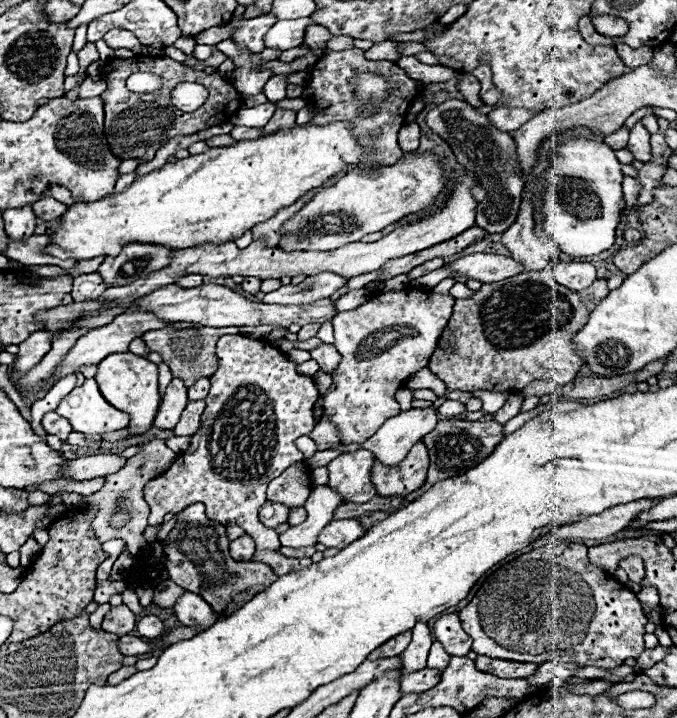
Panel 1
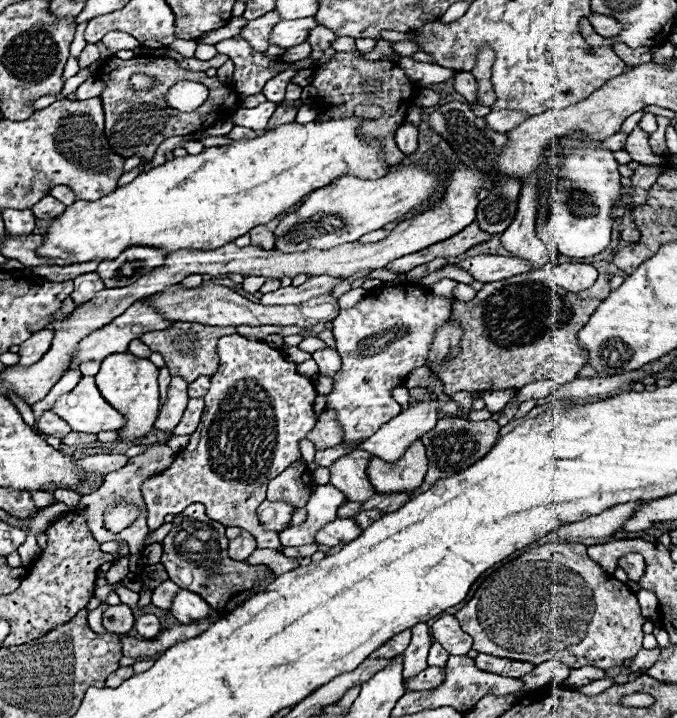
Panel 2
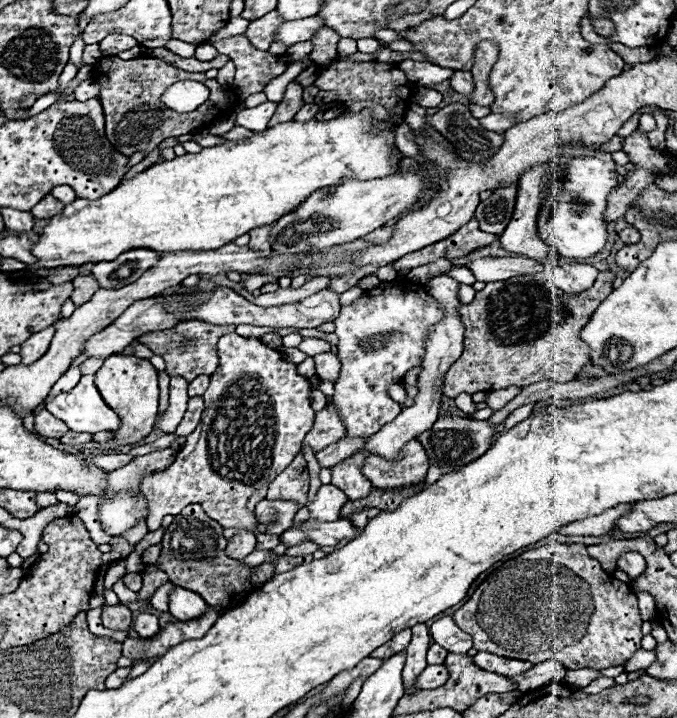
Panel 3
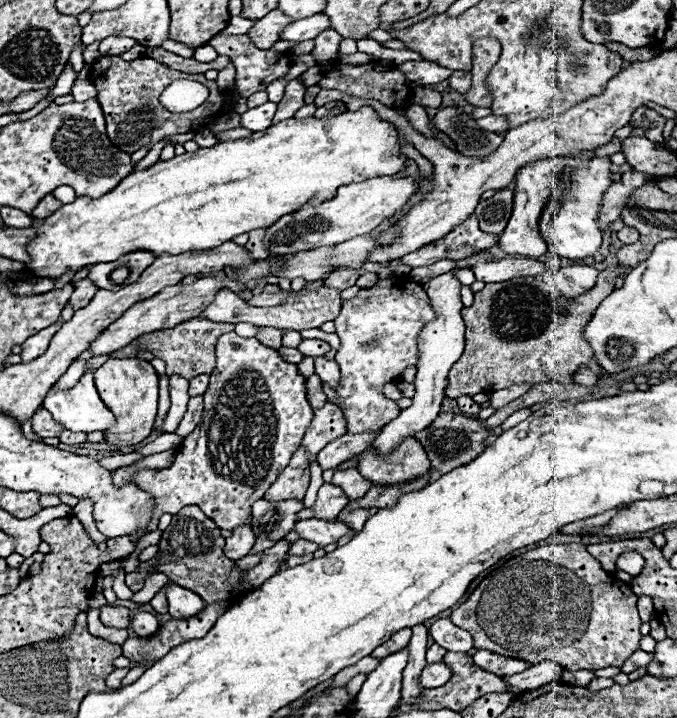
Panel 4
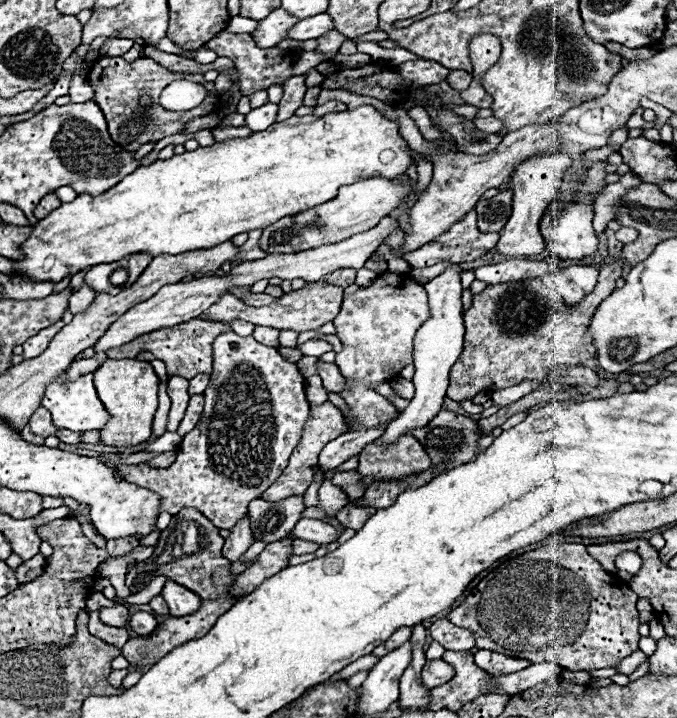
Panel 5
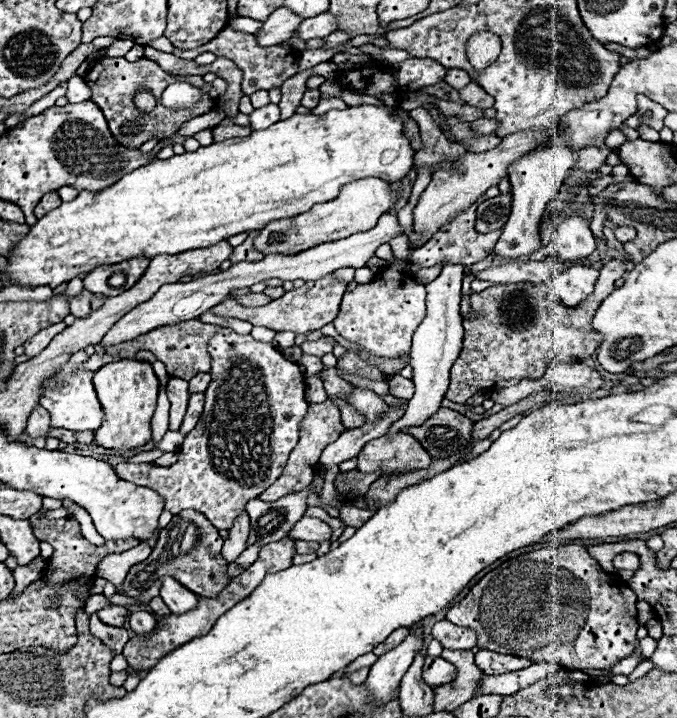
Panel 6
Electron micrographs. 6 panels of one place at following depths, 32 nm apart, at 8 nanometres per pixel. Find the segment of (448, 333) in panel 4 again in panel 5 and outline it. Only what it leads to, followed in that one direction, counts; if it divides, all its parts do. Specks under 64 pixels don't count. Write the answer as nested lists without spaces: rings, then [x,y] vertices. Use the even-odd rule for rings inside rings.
[[[452,266],[446,272],[442,272],[440,276],[436,276],[434,280],[430,280],[428,284],[424,284],[426,292],[428,292],[428,304],[430,304],[430,312],[432,318],[428,318],[420,332],[416,334],[416,358],[414,358],[414,366],[416,366],[416,374],[414,374],[414,386],[416,386],[416,394],[410,402],[408,408],[404,408],[396,420],[392,420],[384,434],[378,438],[382,446],[390,446],[390,442],[396,442],[400,436],[410,434],[410,430],[418,430],[422,426],[426,426],[440,410],[442,410],[442,400],[446,396],[446,388],[448,388],[448,372],[452,368],[452,364],[460,358],[462,348],[464,348],[464,322],[462,322],[462,284],[460,284],[460,266]]]

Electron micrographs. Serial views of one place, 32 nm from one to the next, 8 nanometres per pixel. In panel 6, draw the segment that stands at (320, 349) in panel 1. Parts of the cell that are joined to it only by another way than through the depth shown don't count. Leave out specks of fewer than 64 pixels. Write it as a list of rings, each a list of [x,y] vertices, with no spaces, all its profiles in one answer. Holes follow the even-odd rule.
[[[324,366],[324,368],[320,370],[320,376],[322,376],[322,380],[324,380],[324,388],[326,388],[328,396],[346,398],[346,396],[352,392],[352,386],[338,376],[338,372],[336,372],[334,366]]]

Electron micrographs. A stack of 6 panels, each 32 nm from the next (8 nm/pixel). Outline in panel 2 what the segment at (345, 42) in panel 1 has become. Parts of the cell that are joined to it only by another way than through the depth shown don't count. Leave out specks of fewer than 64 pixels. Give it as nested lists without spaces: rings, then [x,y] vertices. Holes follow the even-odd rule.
[[[350,36],[338,37],[332,42],[336,52],[351,52],[356,50],[355,39]]]

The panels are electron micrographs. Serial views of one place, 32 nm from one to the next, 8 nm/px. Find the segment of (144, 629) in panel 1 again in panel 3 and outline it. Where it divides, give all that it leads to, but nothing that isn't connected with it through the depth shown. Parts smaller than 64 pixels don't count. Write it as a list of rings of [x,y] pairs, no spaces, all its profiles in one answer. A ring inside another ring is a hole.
[[[138,614],[132,622],[132,628],[140,634],[140,638],[152,638],[160,632],[160,624],[158,618],[154,614]]]

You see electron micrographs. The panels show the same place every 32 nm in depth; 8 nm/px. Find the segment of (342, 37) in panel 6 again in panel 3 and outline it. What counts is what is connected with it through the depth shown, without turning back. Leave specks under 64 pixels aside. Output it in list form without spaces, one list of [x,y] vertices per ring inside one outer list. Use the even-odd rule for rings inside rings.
[[[320,28],[314,32],[314,36],[310,38],[310,42],[314,44],[314,50],[310,52],[310,58],[314,60],[314,64],[318,66],[324,66],[328,64],[330,60],[336,58],[336,42],[340,40],[340,36],[330,30],[330,28]]]

